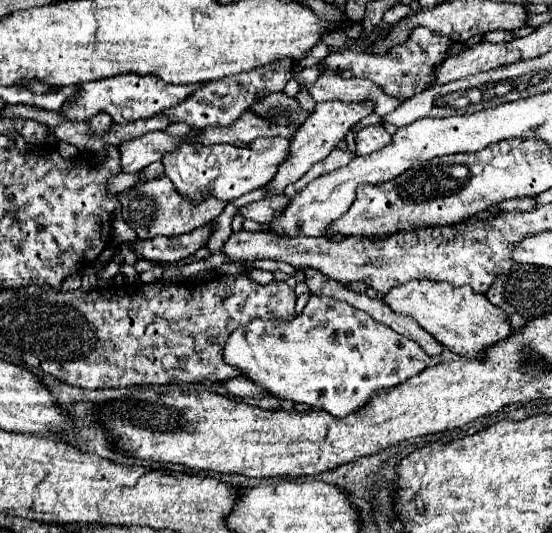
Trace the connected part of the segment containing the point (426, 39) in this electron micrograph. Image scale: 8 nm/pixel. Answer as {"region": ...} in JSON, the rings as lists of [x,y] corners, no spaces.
{"region":[[[414,28],[414,32],[410,34],[408,44],[392,48],[386,56],[374,56],[374,54],[368,54],[368,52],[348,50],[348,48],[334,50],[324,60],[314,64],[312,68],[302,68],[300,72],[296,72],[294,78],[296,78],[298,84],[306,86],[306,84],[314,84],[324,70],[340,74],[340,72],[350,68],[354,76],[370,78],[372,82],[382,86],[386,94],[392,94],[392,96],[414,96],[414,94],[422,92],[424,88],[428,88],[432,84],[430,82],[432,80],[432,70],[434,70],[434,66],[438,66],[446,58],[446,50],[450,48],[450,44],[452,42],[446,40],[446,36],[438,36],[438,34],[430,32],[428,28]]]}

